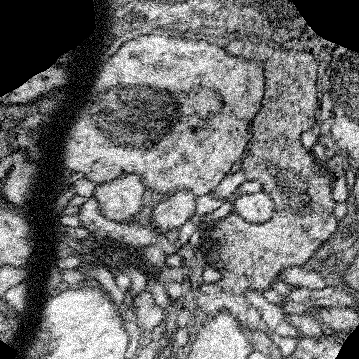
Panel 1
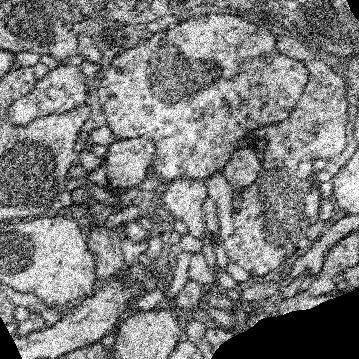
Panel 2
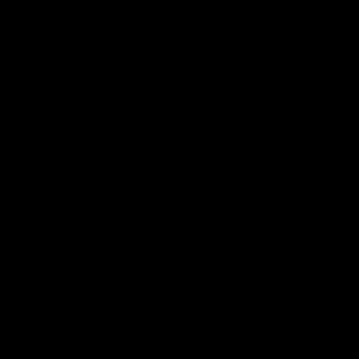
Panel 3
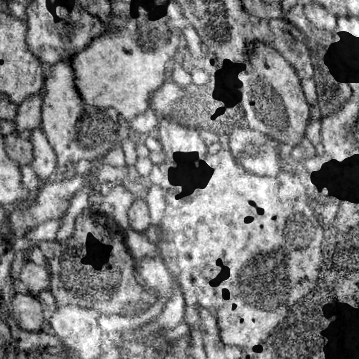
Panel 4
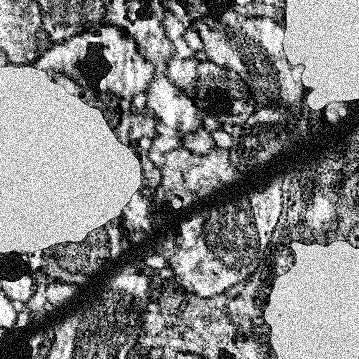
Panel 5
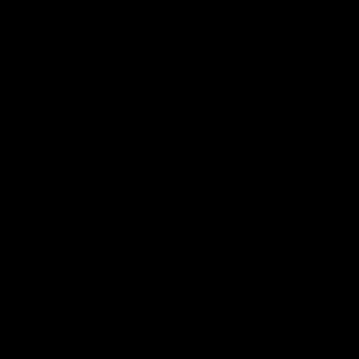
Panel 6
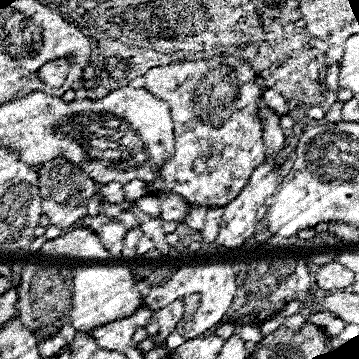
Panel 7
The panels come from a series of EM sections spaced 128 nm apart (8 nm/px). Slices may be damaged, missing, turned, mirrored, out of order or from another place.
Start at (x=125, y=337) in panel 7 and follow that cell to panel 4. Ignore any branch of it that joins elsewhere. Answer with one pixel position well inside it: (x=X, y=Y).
(x=45, y=159)

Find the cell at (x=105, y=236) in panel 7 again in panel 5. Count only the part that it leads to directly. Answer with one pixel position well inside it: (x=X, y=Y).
(x=131, y=128)

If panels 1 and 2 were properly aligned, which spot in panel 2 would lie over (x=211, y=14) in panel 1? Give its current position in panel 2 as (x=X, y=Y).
(x=281, y=15)

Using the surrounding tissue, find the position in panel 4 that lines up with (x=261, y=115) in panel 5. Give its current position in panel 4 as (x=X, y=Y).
(x=257, y=123)

